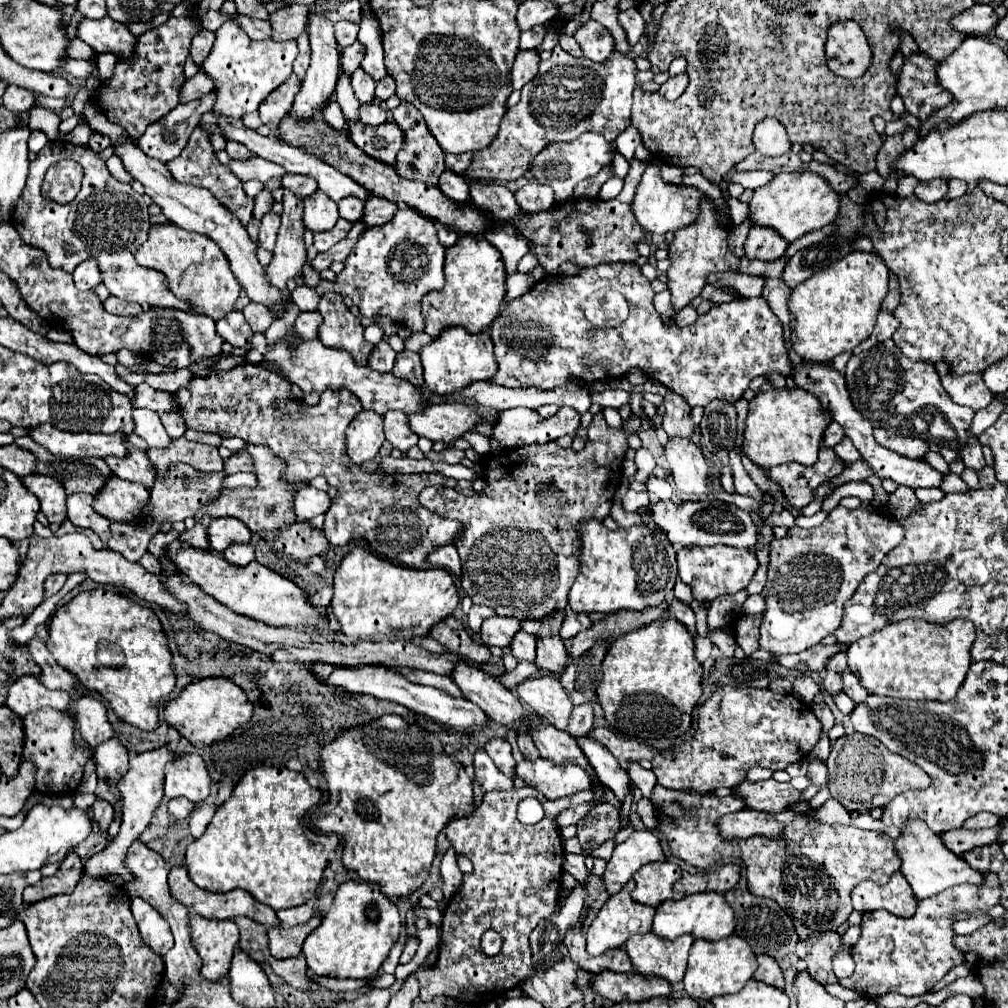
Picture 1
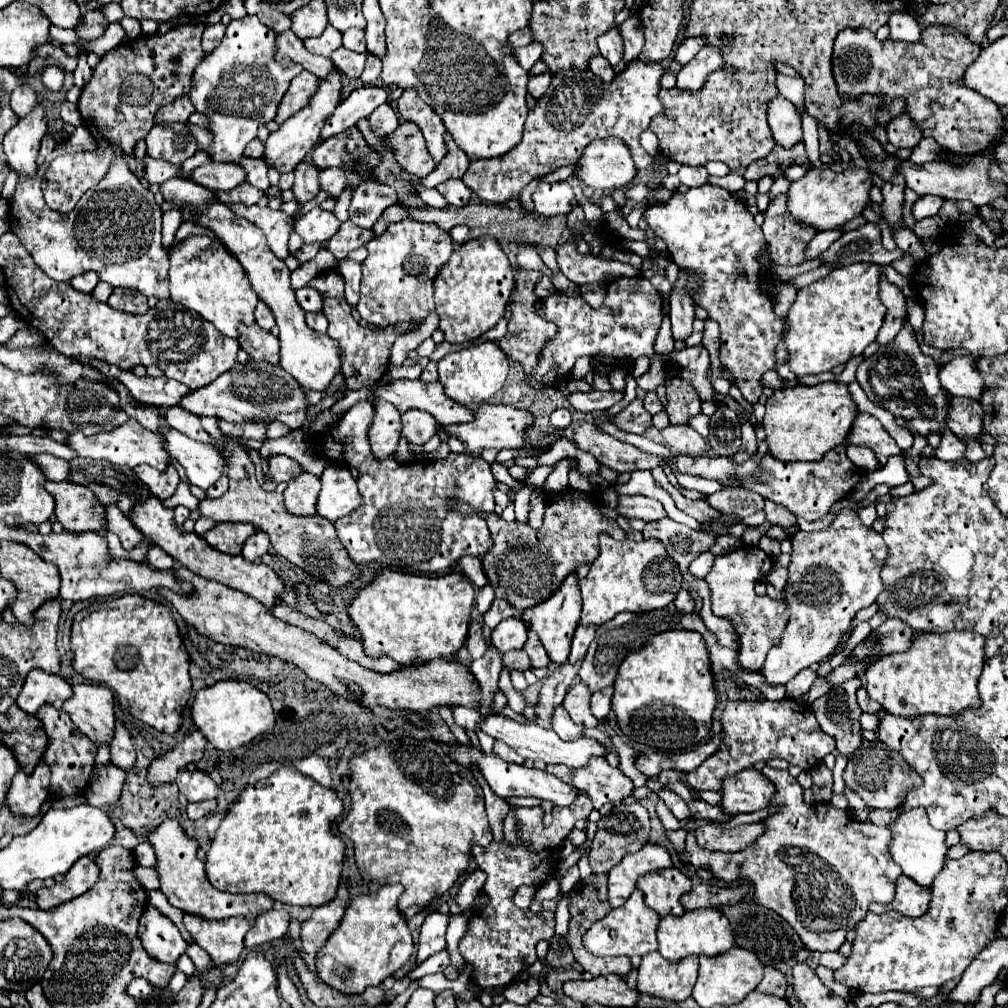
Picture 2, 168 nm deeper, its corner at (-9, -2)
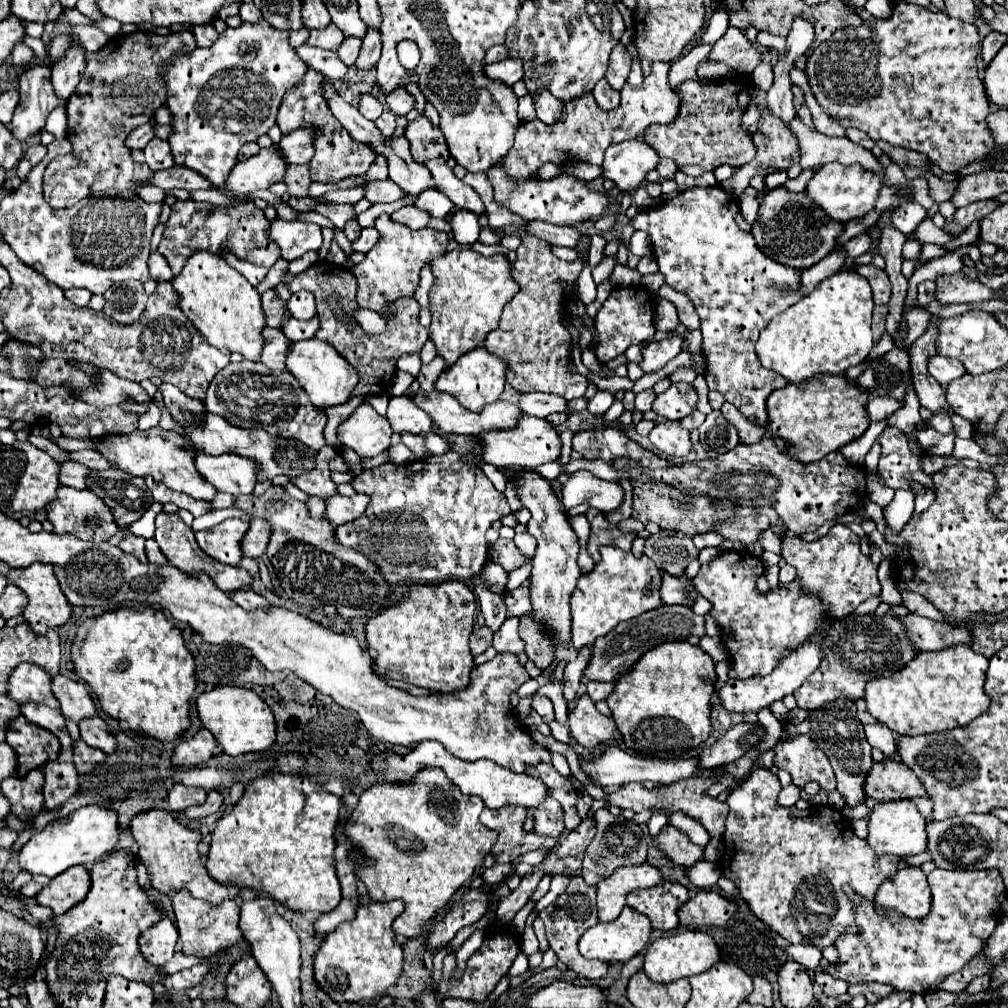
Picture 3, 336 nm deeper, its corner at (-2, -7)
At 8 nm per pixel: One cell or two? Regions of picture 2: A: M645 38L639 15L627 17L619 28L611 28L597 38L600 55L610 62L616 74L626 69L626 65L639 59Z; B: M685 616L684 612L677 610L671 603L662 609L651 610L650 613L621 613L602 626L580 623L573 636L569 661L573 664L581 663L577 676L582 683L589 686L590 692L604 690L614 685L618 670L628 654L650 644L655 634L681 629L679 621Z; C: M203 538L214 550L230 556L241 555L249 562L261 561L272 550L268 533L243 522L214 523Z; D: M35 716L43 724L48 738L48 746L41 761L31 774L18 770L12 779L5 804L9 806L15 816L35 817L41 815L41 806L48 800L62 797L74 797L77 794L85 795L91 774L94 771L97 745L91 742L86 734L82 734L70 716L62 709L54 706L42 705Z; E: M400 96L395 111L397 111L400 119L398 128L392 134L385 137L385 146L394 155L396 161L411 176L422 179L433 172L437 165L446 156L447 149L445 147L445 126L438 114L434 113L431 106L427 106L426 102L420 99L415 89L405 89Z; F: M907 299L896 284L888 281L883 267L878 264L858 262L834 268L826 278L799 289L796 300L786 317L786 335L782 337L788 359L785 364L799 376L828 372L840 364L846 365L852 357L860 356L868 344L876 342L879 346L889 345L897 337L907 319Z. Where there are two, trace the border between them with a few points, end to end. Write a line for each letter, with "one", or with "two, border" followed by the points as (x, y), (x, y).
A: two, border (618, 28), (623, 39), (622, 57), (627, 63)
B: two, border (597, 627), (589, 644), (581, 661)
C: two, border (257, 531), (243, 543), (241, 554)
D: two, border (41, 761), (45, 763), (50, 771), (48, 787), (51, 796)
E: two, border (400, 120), (412, 121), (419, 128), (426, 142), (429, 154), (437, 164)
F: two, border (882, 270), (880, 272), (878, 296), (886, 309), (875, 341)

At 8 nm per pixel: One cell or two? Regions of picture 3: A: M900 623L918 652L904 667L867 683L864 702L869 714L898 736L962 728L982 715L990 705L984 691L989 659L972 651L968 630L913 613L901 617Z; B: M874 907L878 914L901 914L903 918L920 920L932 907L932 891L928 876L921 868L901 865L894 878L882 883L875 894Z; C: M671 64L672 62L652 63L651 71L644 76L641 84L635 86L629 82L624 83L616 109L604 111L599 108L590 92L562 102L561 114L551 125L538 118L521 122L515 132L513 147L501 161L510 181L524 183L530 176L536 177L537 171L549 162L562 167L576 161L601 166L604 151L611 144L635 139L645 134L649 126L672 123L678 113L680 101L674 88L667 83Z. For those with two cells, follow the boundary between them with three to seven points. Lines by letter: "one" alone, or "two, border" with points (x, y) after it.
A: two, border (969, 644), (960, 642), (944, 646), (940, 649), (918, 652)
B: one
C: one

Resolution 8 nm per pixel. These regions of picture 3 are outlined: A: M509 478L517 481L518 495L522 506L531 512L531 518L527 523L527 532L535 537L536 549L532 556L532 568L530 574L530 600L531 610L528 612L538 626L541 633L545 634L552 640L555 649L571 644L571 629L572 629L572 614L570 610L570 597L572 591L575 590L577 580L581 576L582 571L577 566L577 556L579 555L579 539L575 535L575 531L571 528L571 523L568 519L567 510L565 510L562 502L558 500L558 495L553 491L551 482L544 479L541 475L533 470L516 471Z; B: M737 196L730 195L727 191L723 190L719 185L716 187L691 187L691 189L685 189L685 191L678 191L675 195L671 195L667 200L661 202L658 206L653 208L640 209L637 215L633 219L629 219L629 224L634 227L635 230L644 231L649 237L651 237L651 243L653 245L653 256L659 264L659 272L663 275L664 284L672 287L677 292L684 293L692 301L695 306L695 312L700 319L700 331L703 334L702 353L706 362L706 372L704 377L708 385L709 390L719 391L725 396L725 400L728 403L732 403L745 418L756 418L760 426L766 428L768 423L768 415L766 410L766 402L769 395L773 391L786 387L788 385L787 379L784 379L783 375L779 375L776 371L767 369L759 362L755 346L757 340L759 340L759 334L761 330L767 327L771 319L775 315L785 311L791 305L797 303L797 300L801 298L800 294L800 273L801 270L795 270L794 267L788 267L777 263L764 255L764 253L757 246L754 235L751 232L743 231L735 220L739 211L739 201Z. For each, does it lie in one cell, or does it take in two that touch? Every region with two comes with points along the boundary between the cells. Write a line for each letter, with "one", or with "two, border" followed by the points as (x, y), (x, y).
A: one
B: one

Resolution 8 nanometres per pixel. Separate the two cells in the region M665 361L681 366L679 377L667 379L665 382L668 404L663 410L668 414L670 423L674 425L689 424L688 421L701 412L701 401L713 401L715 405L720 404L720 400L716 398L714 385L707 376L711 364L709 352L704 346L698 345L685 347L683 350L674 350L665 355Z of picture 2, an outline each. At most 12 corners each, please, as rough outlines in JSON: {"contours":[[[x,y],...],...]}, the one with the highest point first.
{"contours":[[[704,346],[685,347],[665,355],[681,366],[679,378],[698,391],[701,401],[716,398],[707,376],[711,364]],[[679,377],[667,379],[670,423],[689,424],[701,412],[698,391]]]}

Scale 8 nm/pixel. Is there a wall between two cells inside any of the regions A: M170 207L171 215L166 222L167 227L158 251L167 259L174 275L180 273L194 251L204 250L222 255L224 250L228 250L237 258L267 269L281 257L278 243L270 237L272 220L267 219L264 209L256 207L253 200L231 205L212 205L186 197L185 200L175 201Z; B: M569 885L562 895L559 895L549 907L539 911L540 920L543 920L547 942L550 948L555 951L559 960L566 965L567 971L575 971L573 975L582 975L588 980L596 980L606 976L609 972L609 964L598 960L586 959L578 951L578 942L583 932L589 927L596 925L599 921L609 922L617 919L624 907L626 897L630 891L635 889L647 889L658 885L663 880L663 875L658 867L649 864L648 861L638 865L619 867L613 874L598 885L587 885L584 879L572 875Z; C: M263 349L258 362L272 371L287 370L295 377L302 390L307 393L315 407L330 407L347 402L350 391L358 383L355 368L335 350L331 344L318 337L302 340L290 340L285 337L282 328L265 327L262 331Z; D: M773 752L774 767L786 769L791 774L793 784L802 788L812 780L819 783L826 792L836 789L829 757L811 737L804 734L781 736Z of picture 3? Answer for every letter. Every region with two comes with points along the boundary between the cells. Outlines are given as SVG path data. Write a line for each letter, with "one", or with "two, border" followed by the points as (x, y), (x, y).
A: one
B: two, border (596, 886), (595, 904), (599, 920)
C: two, border (290, 340), (283, 356), (283, 366), (286, 369)
D: one

